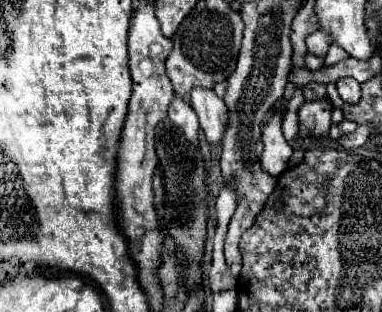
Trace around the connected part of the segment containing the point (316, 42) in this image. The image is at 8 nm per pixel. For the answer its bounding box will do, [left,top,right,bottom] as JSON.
[306,30,332,58]

